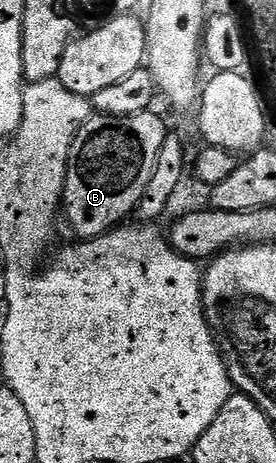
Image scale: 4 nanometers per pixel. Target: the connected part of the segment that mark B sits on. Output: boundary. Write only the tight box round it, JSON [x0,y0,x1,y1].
[62,110,168,238]

